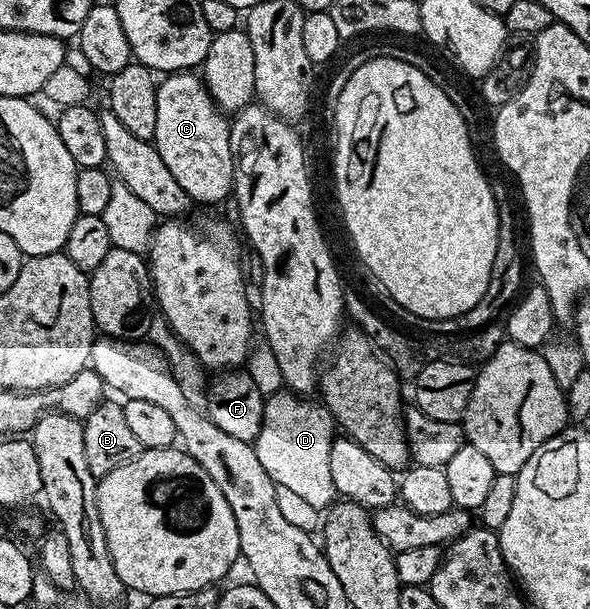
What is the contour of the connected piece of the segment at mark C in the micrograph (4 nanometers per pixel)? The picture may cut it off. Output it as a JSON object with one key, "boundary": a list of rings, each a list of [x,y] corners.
{"boundary":[[[171,72],[167,78],[158,83],[155,95],[157,96],[157,124],[153,145],[159,151],[161,160],[165,160],[165,168],[173,172],[173,180],[181,184],[181,188],[191,198],[192,203],[223,202],[232,197],[237,169],[237,154],[231,151],[232,127],[222,118],[220,107],[216,106],[206,85],[198,73]]]}

